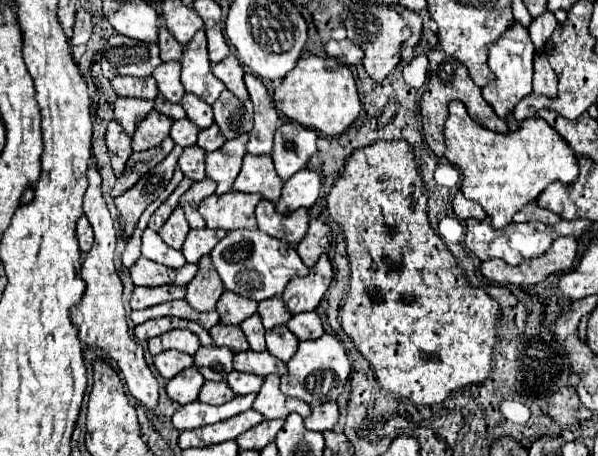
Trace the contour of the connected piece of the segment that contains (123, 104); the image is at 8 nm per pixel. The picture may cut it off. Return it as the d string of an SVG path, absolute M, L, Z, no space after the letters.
M117 98L115 100L115 120L123 126L123 130L133 136L141 120L153 110L153 100L141 98Z

